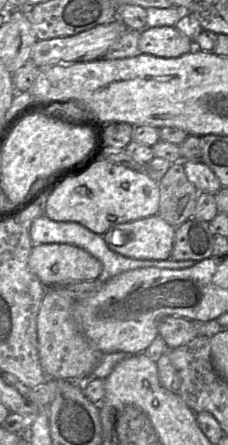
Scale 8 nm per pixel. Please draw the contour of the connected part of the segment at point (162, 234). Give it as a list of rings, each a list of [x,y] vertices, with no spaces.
[[[157,215],[112,226],[103,238],[110,249],[134,259],[171,258],[176,227]]]

